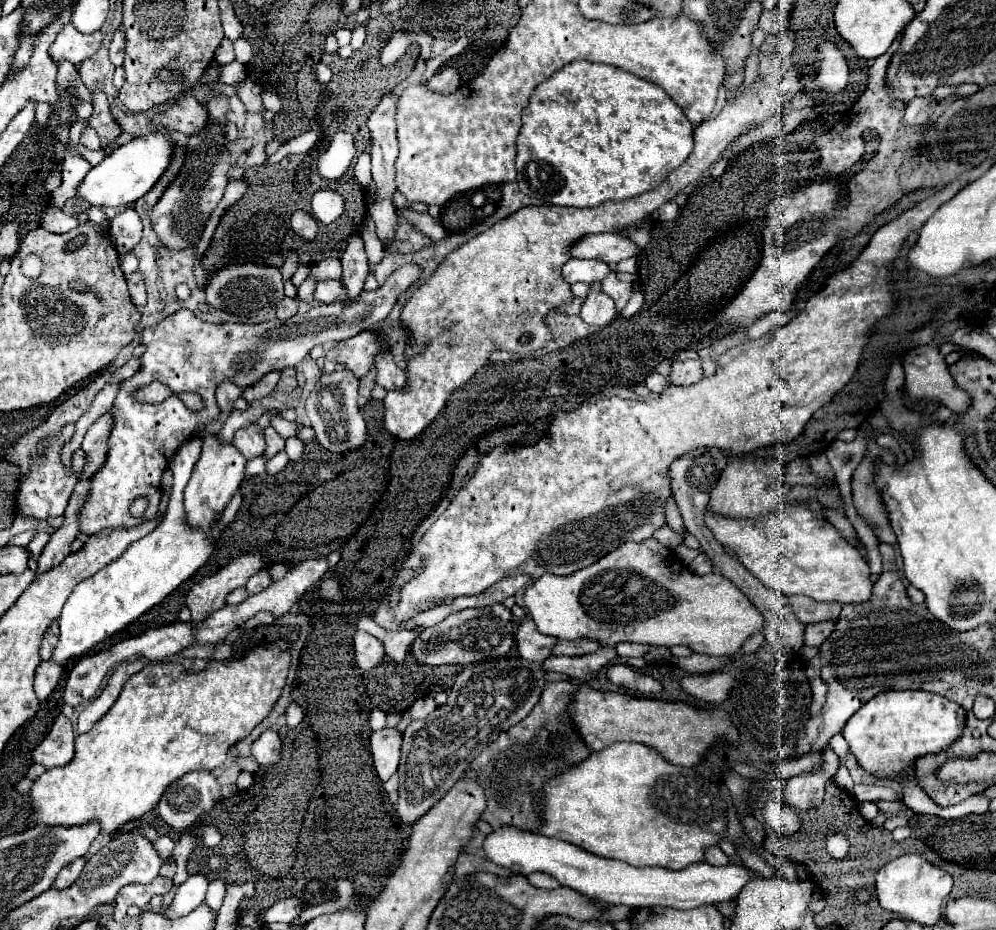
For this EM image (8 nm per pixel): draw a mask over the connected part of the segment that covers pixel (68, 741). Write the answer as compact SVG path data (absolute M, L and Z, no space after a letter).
M61 713L55 719L49 735L33 751L33 761L45 765L47 769L67 765L75 757L73 745L75 745L75 733L73 733L71 719Z

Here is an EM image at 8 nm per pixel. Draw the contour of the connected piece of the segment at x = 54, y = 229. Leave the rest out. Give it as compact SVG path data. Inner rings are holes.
M47 207L45 213L41 215L41 227L51 231L51 233L67 233L79 225L77 217L69 217L63 211L55 207Z

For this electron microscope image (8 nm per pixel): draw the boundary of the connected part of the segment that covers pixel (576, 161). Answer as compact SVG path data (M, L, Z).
M585 59L565 65L553 77L539 83L529 99L529 105L523 109L521 117L523 117L523 125L521 125L521 131L517 137L517 185L519 185L519 191L541 201L541 203L551 203L551 205L595 207L607 199L611 199L611 201L631 199L635 195L641 195L641 193L651 191L657 185L661 185L663 177L667 177L669 171L677 169L689 157L689 153L693 149L693 125L687 121L687 117L683 117L683 111L679 107L675 107L675 103L671 101L671 97L667 97L663 93L663 89L659 89L653 83L639 79L623 69L615 69L613 65L591 63Z

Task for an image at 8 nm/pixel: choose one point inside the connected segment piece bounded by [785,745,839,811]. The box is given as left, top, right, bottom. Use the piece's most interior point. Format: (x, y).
(806, 790)

